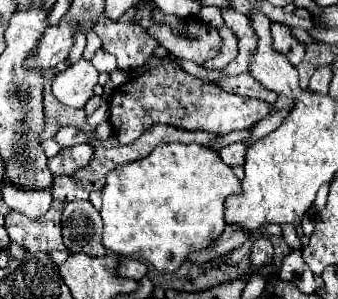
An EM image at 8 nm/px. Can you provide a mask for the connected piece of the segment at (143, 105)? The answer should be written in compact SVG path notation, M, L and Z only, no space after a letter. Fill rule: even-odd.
M165 57L159 65L153 65L145 75L141 77L131 77L125 85L117 87L111 97L109 97L109 123L113 125L113 135L117 137L117 141L121 145L127 145L131 141L135 141L143 131L147 131L151 125L157 123L165 123L165 125L173 125L177 129L187 129L187 131L213 131L219 135L237 131L237 129L249 129L253 127L257 121L261 121L267 113L271 111L271 105L259 99L249 99L249 97L241 97L241 95L233 95L223 91L221 87L213 85L213 83L205 83L197 77L191 77L189 73L185 73L173 59Z

